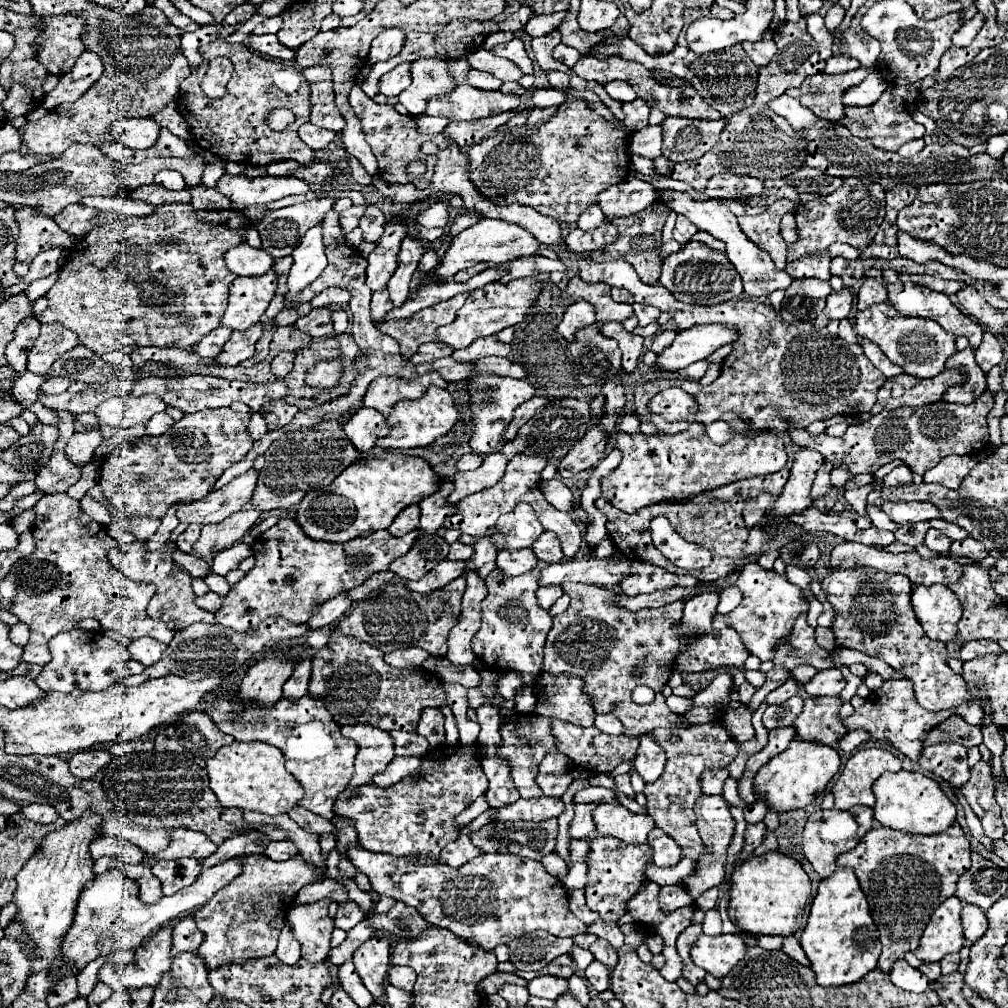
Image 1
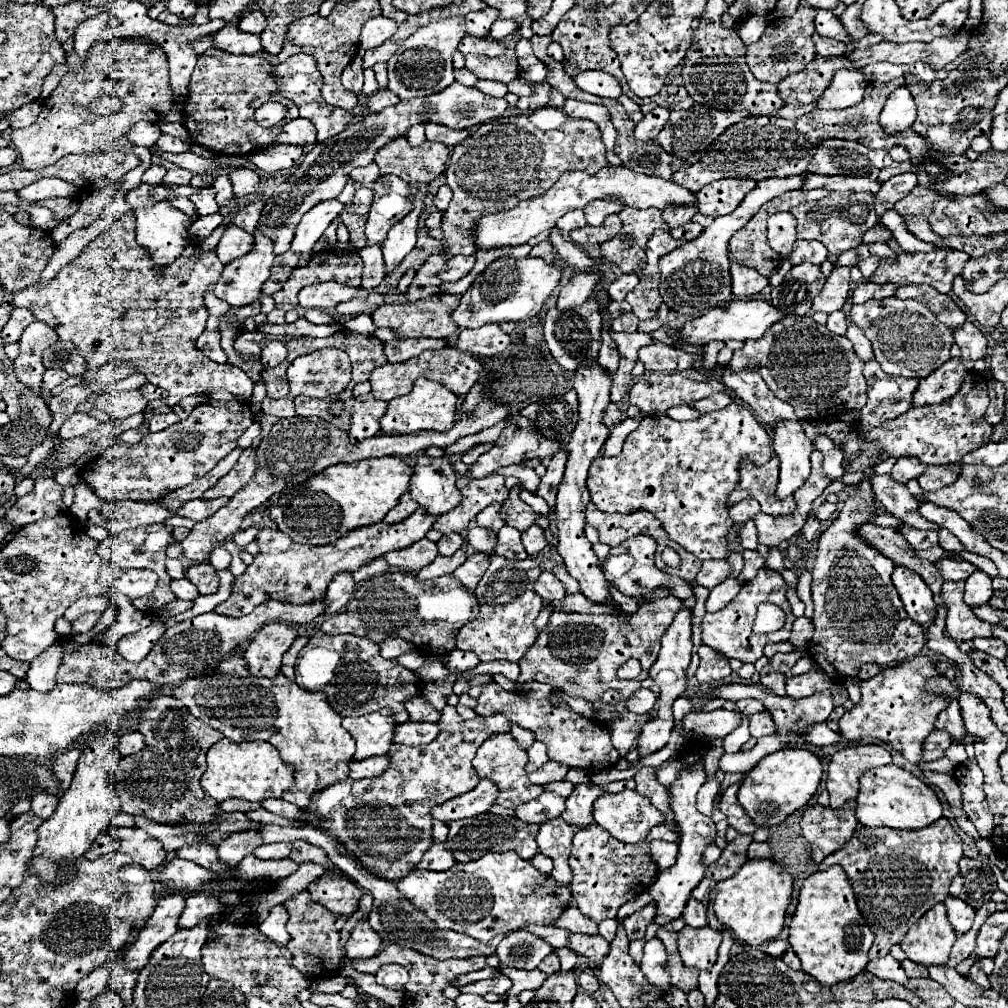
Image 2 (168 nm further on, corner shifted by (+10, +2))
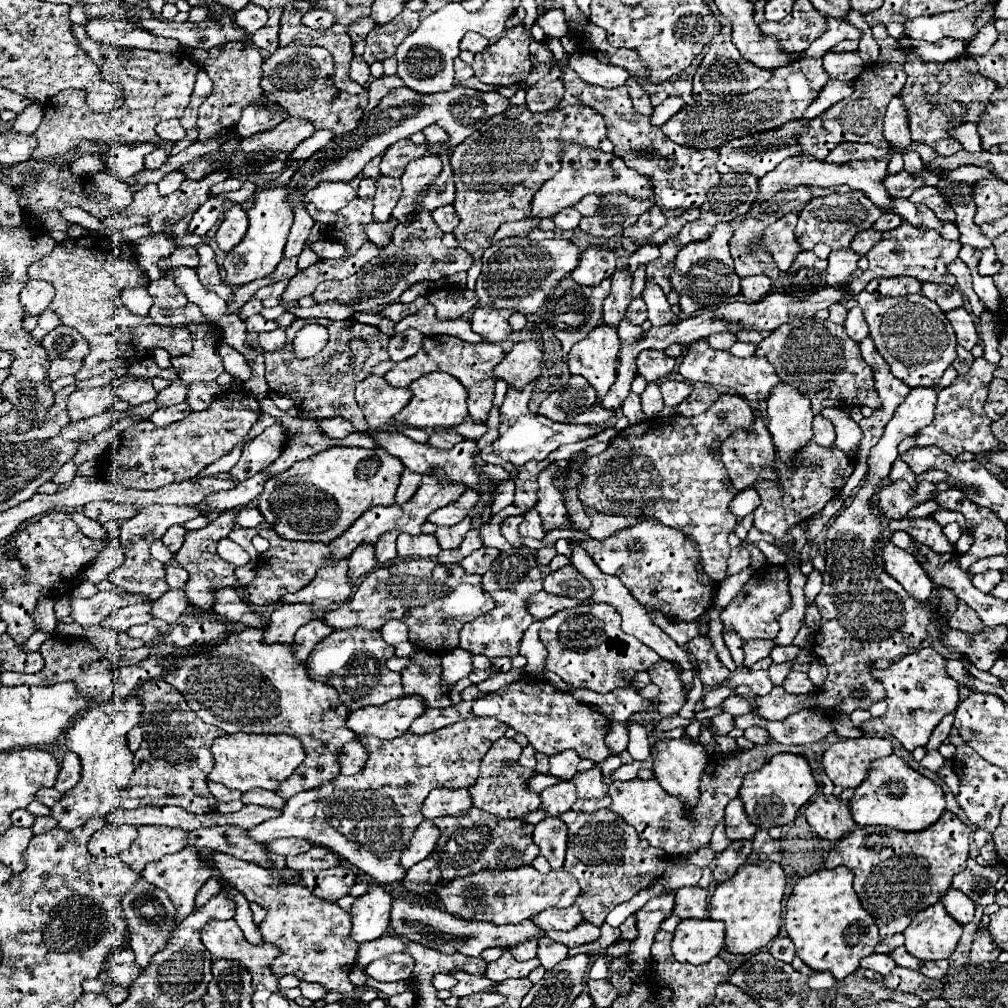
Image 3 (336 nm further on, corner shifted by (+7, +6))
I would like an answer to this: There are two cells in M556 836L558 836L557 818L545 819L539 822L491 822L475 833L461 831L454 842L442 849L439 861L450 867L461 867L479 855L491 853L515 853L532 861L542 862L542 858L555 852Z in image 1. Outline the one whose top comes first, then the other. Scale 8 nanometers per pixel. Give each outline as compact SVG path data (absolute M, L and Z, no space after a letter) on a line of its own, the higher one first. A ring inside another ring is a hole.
M552 818L539 822L491 822L475 833L468 831L468 834L472 844L481 849L483 854L515 853L532 861L542 862L544 856L555 852L558 821L557 818Z
M461 831L454 842L450 842L442 849L439 861L450 865L450 867L458 868L479 855L483 855L483 851L472 844L468 831Z

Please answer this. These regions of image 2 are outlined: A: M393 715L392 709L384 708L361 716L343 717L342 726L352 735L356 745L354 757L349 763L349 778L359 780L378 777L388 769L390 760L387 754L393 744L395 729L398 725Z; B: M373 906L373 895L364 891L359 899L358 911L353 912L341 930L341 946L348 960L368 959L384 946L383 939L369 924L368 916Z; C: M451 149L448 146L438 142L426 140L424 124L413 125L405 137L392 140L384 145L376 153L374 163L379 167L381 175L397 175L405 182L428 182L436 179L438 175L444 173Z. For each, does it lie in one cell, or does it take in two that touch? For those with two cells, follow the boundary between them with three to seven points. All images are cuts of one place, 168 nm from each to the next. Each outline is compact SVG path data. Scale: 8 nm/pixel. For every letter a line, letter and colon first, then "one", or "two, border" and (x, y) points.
A: two, border (386, 755), (376, 754), (359, 760), (353, 759)
B: two, border (367, 917), (364, 916), (349, 931), (349, 937), (342, 945)
C: two, border (405, 136), (414, 146), (420, 145), (427, 140)

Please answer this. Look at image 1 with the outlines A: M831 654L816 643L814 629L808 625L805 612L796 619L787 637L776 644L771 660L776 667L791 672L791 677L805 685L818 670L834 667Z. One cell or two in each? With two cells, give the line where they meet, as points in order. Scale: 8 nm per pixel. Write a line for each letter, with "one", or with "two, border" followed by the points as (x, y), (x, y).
A: two, border (817, 670), (807, 662), (796, 666), (790, 671)

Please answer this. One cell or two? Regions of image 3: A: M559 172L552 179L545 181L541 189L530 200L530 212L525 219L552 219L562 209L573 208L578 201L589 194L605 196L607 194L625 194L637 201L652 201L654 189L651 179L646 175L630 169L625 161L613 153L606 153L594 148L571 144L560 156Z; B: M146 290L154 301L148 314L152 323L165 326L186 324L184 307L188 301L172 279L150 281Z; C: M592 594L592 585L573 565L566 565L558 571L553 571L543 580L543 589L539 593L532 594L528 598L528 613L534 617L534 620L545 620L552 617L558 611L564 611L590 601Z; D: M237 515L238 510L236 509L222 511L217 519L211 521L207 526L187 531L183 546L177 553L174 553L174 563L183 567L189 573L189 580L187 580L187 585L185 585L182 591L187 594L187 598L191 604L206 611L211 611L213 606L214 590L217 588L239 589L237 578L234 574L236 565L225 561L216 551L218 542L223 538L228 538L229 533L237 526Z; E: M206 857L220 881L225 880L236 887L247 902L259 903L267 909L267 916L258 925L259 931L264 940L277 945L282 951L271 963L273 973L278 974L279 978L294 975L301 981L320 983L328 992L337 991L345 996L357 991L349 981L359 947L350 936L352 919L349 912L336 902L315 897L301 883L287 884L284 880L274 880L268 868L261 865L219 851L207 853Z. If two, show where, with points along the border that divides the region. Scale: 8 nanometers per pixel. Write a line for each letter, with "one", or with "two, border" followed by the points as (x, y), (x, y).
A: one
B: one
C: two, border (542, 591), (545, 590), (551, 594), (559, 594), (586, 601)
D: one
E: one

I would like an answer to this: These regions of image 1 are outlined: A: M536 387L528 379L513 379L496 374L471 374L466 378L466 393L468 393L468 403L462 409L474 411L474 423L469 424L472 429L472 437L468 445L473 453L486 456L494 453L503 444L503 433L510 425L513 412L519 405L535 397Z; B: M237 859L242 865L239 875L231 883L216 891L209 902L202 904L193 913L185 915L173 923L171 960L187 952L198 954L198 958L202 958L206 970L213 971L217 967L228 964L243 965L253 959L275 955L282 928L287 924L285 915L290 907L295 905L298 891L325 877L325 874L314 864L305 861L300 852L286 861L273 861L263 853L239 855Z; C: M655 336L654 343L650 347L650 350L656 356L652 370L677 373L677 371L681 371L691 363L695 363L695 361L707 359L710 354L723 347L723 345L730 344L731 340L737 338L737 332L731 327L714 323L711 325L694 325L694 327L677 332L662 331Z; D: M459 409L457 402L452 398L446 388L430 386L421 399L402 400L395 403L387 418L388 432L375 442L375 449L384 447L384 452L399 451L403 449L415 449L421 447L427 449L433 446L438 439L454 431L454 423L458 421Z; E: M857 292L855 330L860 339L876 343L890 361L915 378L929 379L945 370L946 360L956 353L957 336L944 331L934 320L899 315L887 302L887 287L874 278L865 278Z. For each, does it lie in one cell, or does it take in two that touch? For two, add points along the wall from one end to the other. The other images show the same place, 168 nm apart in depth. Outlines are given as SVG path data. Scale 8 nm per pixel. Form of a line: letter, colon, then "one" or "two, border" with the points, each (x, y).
A: one
B: two, border (192, 913), (191, 917), (194, 924), (202, 934), (202, 941), (197, 949), (197, 953)
C: two, border (676, 332), (673, 341), (656, 356)
D: one
E: two, border (886, 302), (877, 302), (858, 312)

